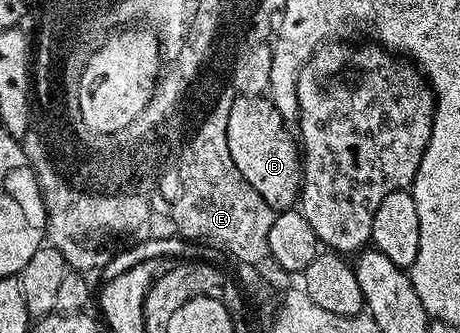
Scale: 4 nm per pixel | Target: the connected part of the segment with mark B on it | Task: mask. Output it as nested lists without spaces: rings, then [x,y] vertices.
[[[266,95],[236,96],[229,113],[229,154],[233,154],[233,162],[237,162],[245,182],[276,210],[294,209],[303,186],[301,148],[292,129],[290,132],[287,128],[288,121]]]

